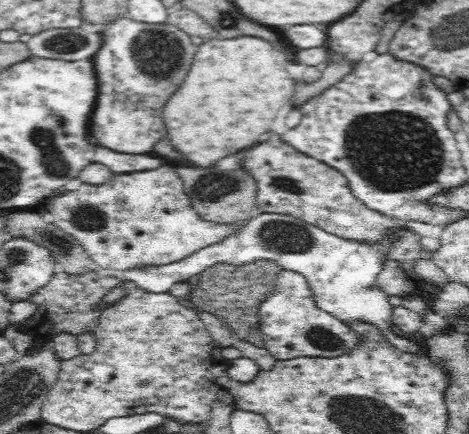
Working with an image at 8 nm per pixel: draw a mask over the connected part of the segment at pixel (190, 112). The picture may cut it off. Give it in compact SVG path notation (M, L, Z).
M255 37L201 43L191 57L185 79L161 111L165 135L177 159L189 167L211 167L269 131L271 119L293 95L293 79L285 73L289 63L291 51L281 53Z

